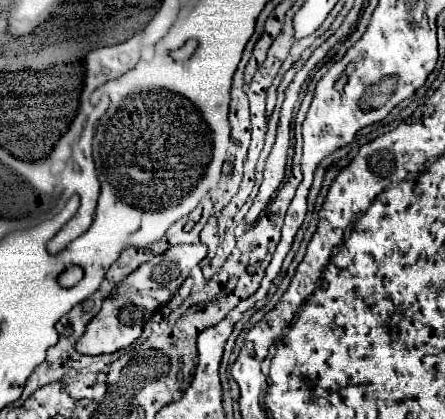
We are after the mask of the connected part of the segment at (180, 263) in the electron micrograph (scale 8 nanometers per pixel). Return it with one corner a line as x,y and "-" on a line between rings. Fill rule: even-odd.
182,244
172,246
160,256
154,256
150,262
142,264
138,270
128,274
118,286
112,296
108,296
100,308
100,312
88,322
86,332
76,342
76,350
80,354
98,356
98,354
112,354
116,350
128,348
140,334
144,320
148,320
154,312
158,312
168,300
176,294
182,282
190,276
190,270
198,266
206,256
204,244

